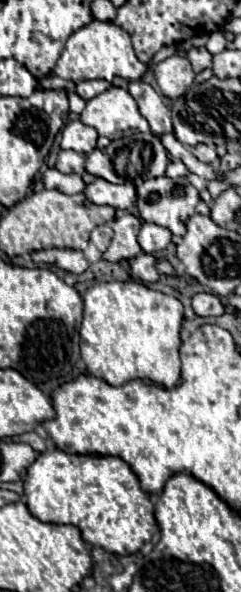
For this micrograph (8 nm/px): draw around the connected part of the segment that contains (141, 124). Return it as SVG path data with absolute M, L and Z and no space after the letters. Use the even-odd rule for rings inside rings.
M108 88L86 102L80 120L86 126L98 130L100 136L110 140L130 136L137 132L148 132L147 120L140 114L134 98L122 88Z

